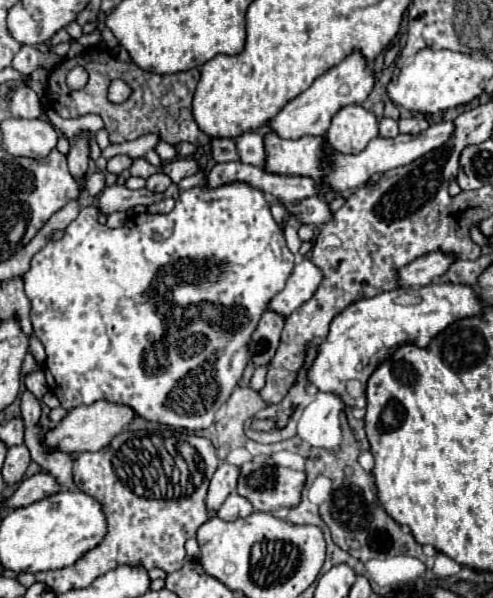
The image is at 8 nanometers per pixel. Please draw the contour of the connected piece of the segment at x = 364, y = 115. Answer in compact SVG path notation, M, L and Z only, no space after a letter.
M347 105L333 115L327 141L335 151L343 155L355 155L363 151L377 135L379 127L375 113L361 105Z

